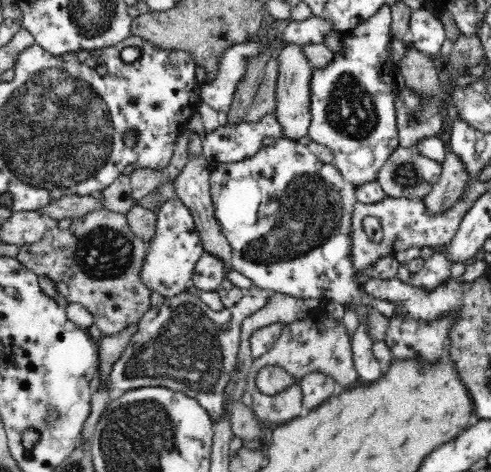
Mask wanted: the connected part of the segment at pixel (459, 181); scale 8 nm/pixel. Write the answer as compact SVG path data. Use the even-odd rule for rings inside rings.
M454 152L444 157L442 166L438 184L423 199L425 207L433 215L450 211L450 207L458 203L467 187L468 177L470 177L468 168L464 166L464 162L460 162L458 155Z

